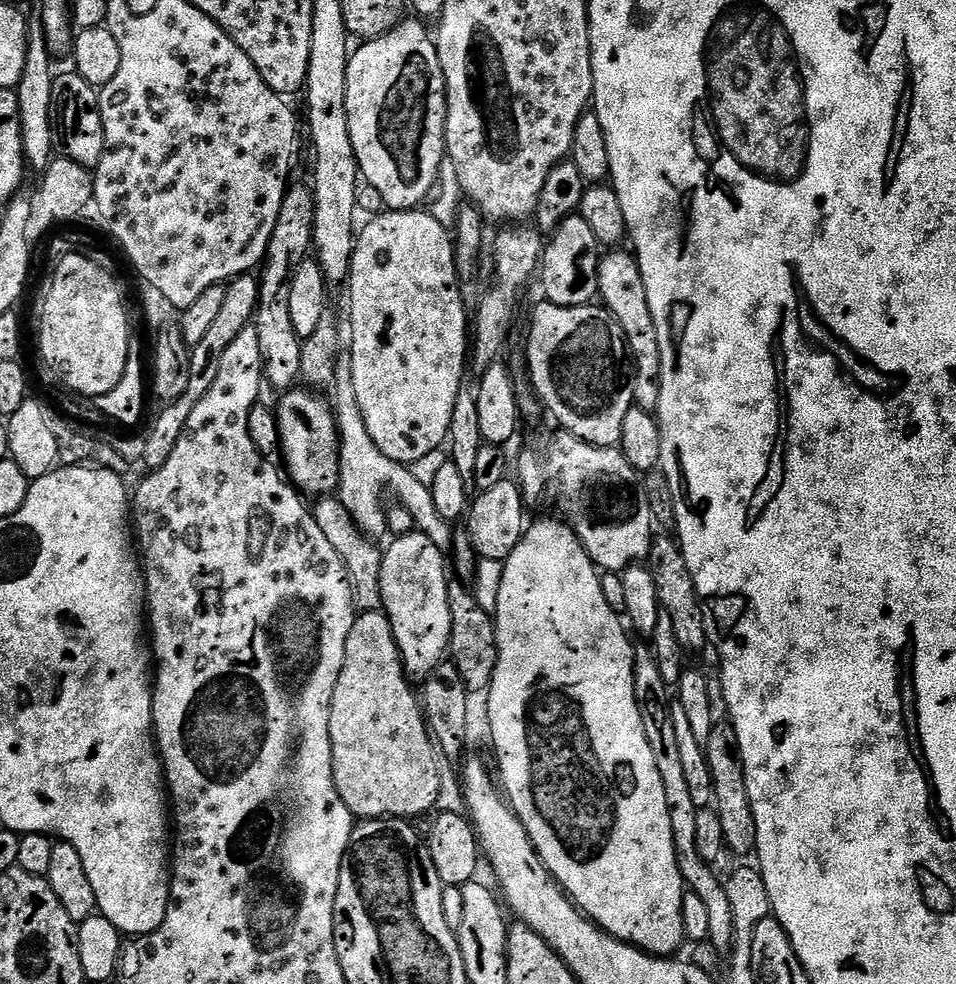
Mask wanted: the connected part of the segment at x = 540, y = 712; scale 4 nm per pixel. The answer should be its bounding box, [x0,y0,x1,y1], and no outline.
[486,518,686,958]

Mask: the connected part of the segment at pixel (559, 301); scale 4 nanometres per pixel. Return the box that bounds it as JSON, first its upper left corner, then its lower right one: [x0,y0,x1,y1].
[538,214,602,306]

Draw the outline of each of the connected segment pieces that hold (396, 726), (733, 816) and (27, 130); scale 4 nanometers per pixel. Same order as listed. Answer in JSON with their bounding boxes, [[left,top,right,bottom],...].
[[330,611,441,818],[703,723,756,857],[14,22,54,170]]

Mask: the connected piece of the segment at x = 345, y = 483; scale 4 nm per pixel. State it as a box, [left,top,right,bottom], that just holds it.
[332,350,454,551]

